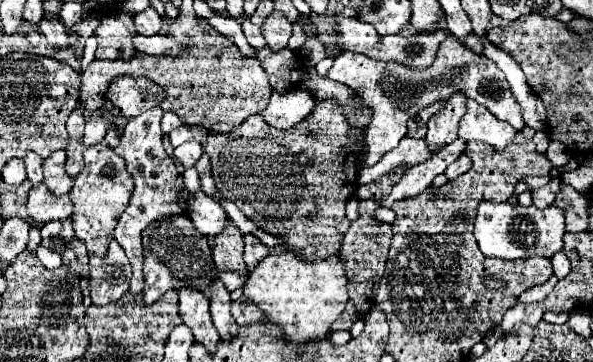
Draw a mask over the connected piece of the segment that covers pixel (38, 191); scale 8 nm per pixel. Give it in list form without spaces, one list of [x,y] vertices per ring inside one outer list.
[[[37,184],[29,192],[27,214],[35,224],[65,220],[73,214],[73,202],[69,196],[55,196],[45,184]]]

